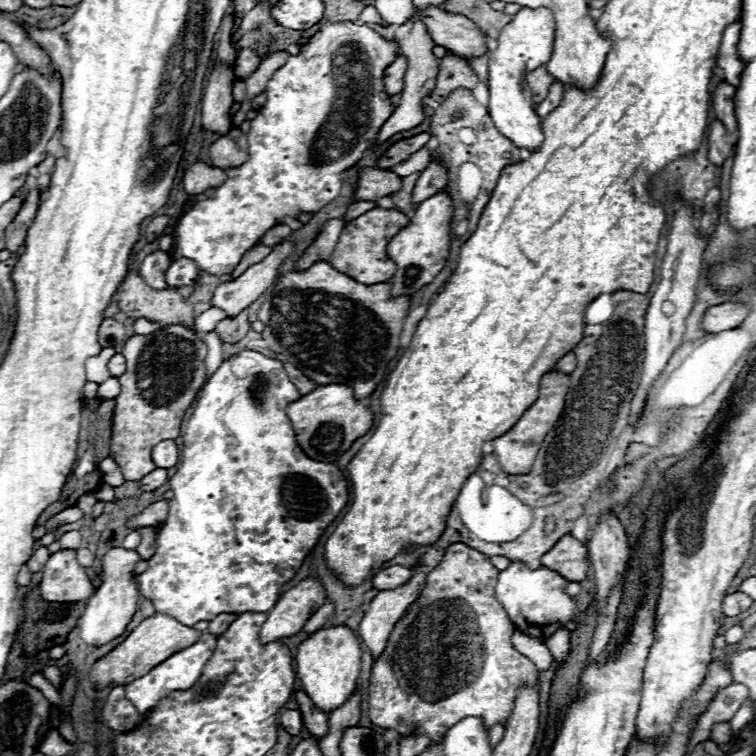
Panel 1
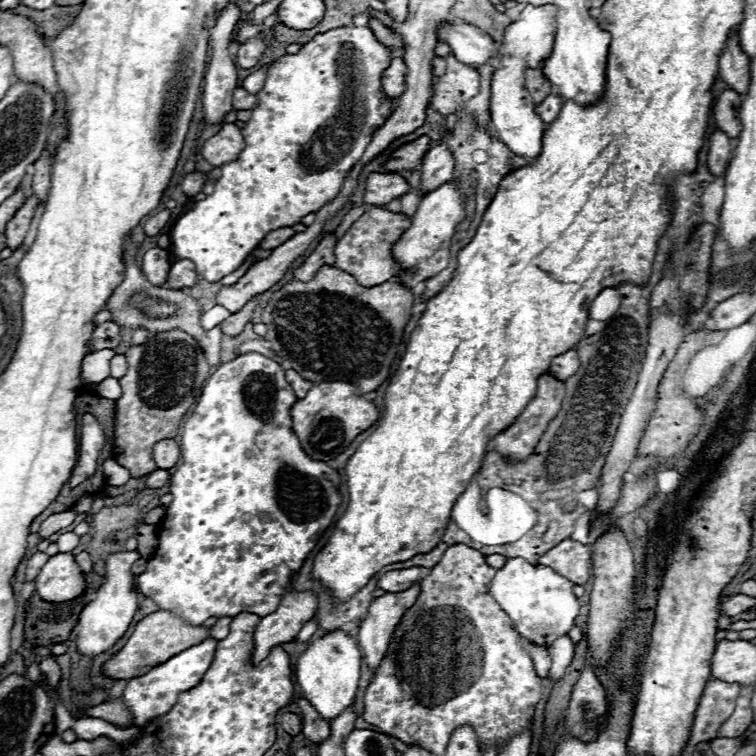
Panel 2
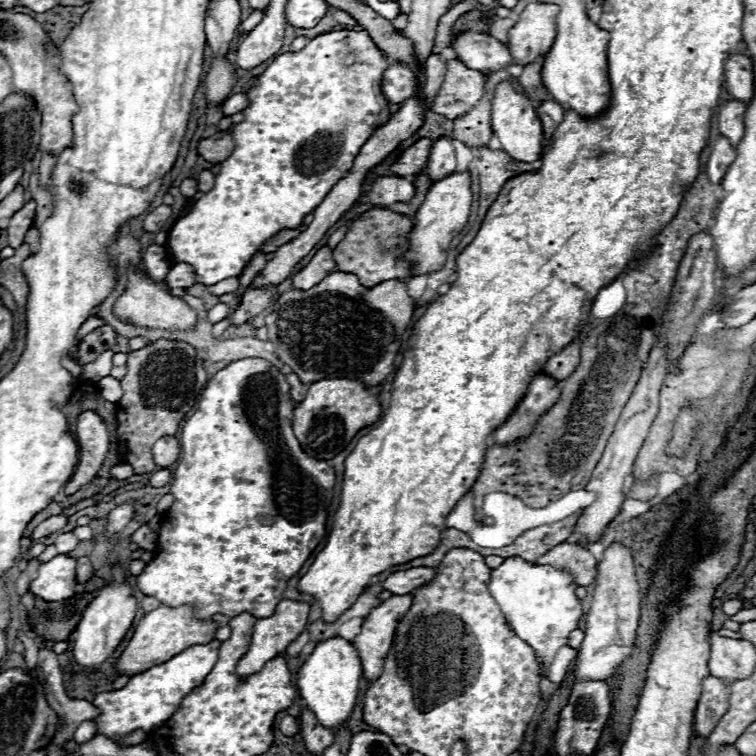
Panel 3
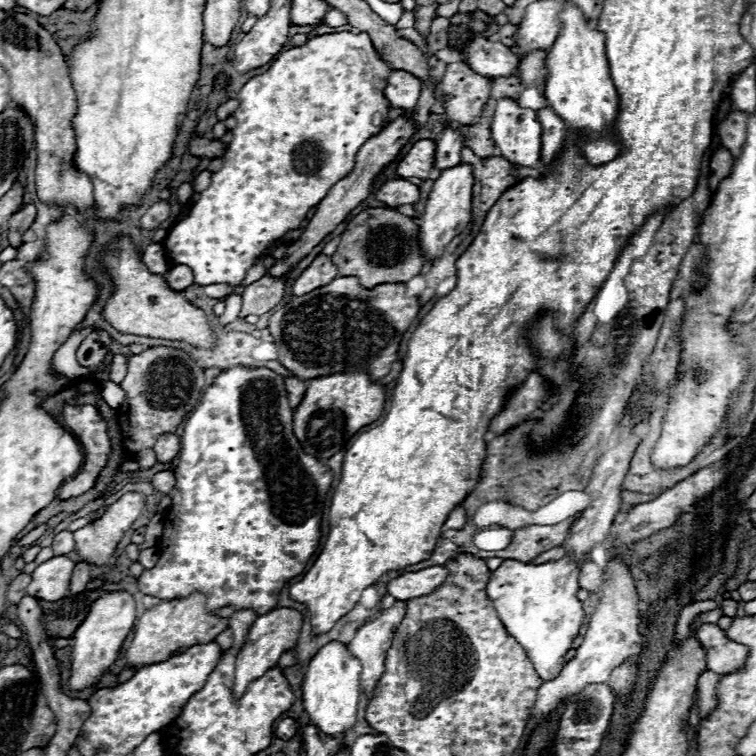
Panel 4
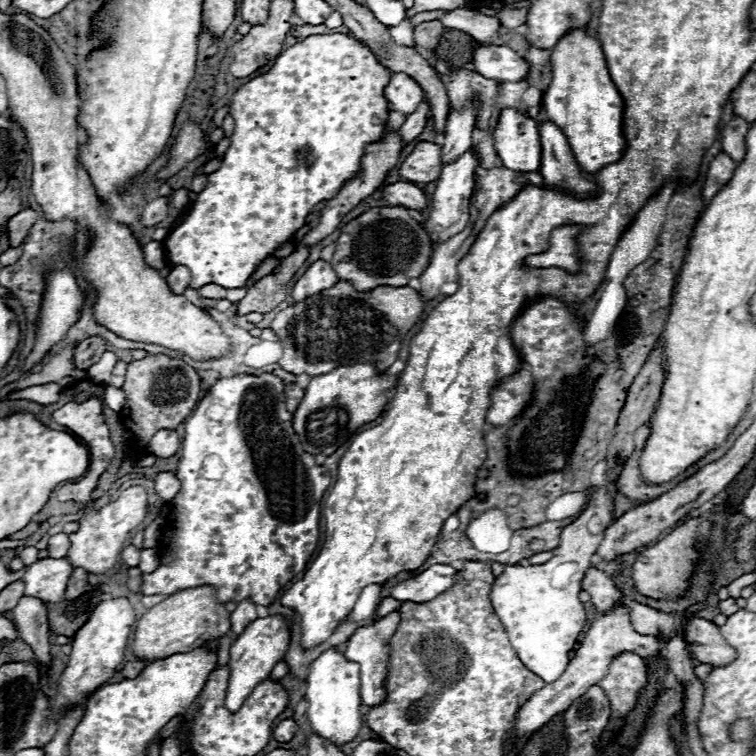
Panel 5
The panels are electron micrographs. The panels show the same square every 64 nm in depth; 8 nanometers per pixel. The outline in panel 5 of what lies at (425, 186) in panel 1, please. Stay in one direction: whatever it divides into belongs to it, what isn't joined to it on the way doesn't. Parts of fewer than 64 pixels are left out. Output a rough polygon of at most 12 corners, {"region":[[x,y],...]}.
{"region":[[474,110],[448,116],[440,144],[442,164],[472,146]]}

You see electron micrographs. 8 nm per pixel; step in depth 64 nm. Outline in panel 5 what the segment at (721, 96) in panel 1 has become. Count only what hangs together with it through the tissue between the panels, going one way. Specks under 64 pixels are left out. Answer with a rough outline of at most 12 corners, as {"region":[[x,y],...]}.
{"region":[[734,116],[722,130],[722,150],[736,162],[746,154],[748,122]]}

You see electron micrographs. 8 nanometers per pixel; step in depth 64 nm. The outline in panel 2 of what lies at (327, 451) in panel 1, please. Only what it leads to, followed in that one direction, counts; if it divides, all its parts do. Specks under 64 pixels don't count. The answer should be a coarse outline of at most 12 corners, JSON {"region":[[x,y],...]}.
{"region":[[348,382],[314,384],[290,408],[312,460],[330,462],[378,420]]}

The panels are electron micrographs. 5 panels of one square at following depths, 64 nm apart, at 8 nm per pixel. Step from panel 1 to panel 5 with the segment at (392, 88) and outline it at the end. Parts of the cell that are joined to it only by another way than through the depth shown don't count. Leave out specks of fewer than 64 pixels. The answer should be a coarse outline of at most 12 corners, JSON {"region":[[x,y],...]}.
{"region":[[392,74],[390,110],[412,114],[424,90],[408,74]]}

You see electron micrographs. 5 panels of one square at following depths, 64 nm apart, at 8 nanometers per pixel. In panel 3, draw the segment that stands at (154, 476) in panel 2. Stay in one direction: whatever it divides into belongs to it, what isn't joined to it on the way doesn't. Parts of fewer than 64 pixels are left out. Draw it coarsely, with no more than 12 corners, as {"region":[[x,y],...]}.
{"region":[[168,468],[150,476],[150,486],[162,488],[170,484],[172,472]]}

